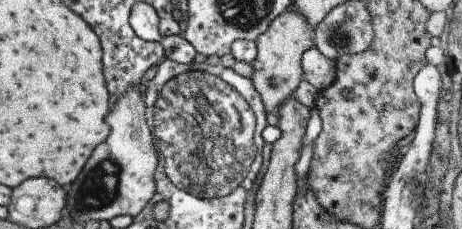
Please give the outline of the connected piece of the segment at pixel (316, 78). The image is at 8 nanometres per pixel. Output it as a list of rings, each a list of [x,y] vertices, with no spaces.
[[[315,47],[308,48],[301,54],[301,80],[305,80],[320,91],[327,88],[334,79],[335,62],[325,58]]]

